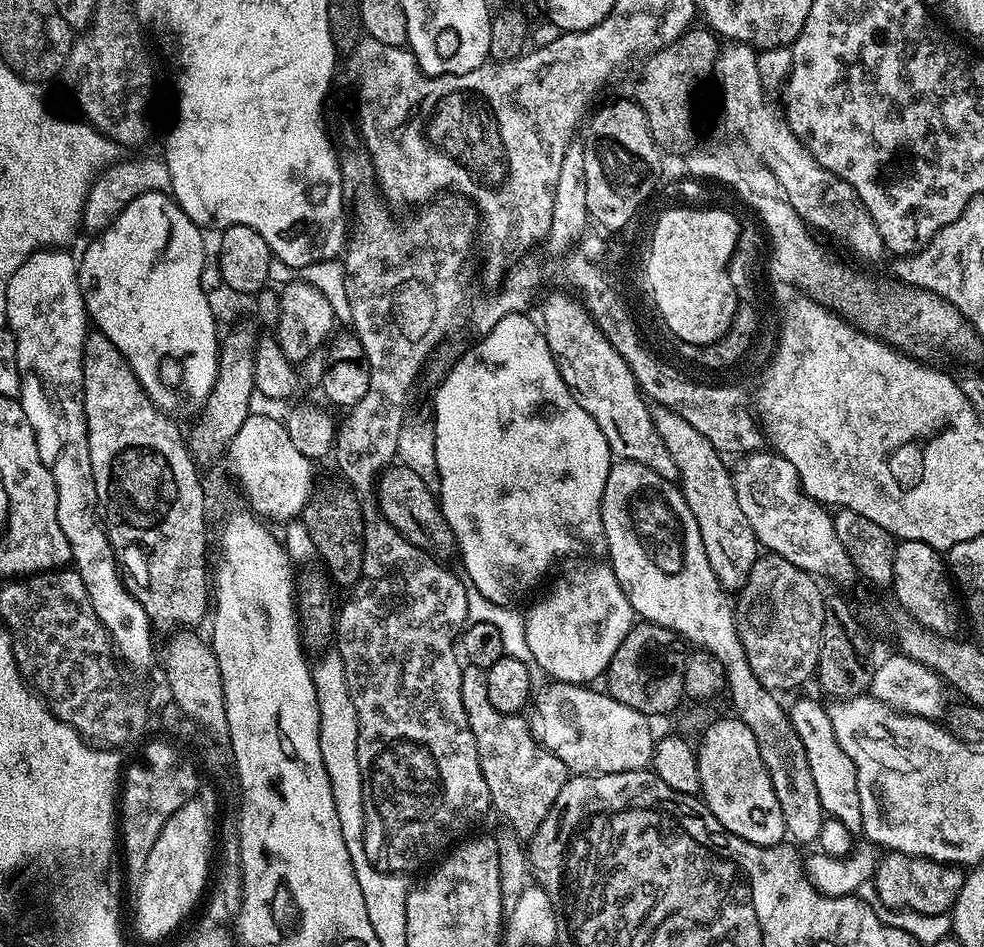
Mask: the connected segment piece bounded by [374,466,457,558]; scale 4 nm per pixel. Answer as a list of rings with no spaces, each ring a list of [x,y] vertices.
[[[388,466],[380,473],[374,489],[376,504],[380,507],[380,513],[407,538],[411,544],[432,553],[437,558],[445,558],[457,551],[456,539],[450,530],[450,526],[444,520],[444,511],[440,508],[437,493],[431,492],[414,474],[414,470],[403,466]]]

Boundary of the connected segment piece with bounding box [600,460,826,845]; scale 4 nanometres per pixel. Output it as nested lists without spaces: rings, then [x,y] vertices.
[[[620,460],[613,463],[606,478],[606,490],[602,490],[600,509],[604,527],[603,543],[608,544],[607,559],[630,602],[633,613],[641,621],[670,629],[689,645],[714,654],[714,658],[722,662],[728,679],[726,692],[727,695],[732,695],[735,719],[750,726],[750,734],[754,734],[754,742],[758,742],[758,754],[762,754],[762,762],[770,774],[774,794],[778,794],[778,806],[782,806],[785,833],[789,837],[793,836],[791,839],[797,845],[811,845],[818,838],[826,813],[820,804],[818,790],[814,786],[814,774],[810,774],[810,762],[806,762],[806,749],[802,746],[802,738],[798,738],[794,730],[786,708],[776,701],[779,700],[777,693],[764,688],[762,682],[754,678],[750,662],[746,662],[746,650],[736,629],[733,601],[718,582],[714,570],[710,570],[710,558],[706,558],[706,546],[702,546],[702,534],[698,530],[698,522],[694,522],[694,514],[690,514],[690,506],[686,506],[686,498],[673,481],[662,478],[662,474],[654,474],[650,466]]]

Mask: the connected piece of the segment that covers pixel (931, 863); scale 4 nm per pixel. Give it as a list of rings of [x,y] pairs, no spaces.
[[[888,852],[876,867],[876,883],[879,903],[888,910],[910,909],[924,916],[943,917],[951,913],[966,875],[963,867],[943,864],[925,856],[911,856],[905,852]]]

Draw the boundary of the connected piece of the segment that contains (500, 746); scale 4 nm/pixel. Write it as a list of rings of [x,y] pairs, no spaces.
[[[465,663],[460,677],[462,710],[466,710],[466,718],[478,746],[482,778],[486,778],[491,807],[495,811],[497,808],[509,820],[507,823],[518,837],[530,838],[538,830],[542,818],[550,814],[550,806],[554,806],[562,786],[566,786],[570,779],[568,768],[549,748],[536,741],[529,721],[523,715],[502,714],[490,706],[485,669]]]

